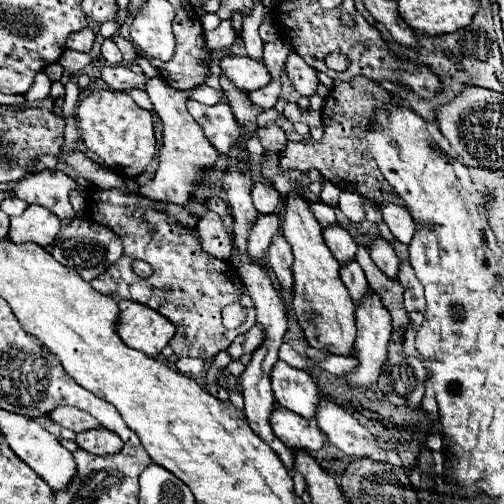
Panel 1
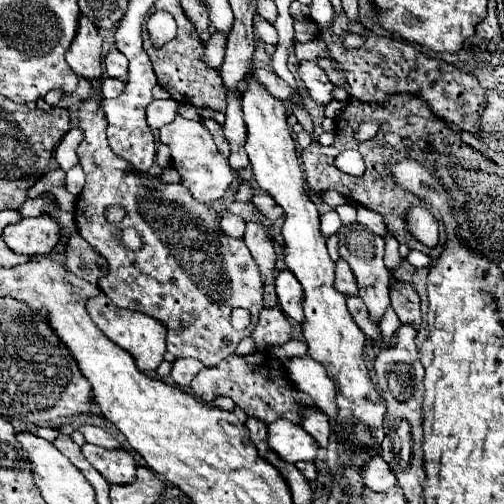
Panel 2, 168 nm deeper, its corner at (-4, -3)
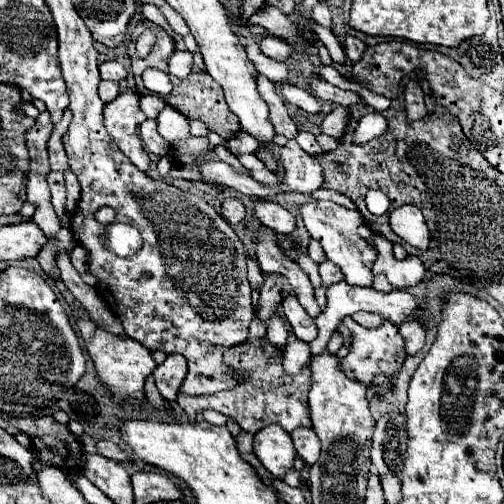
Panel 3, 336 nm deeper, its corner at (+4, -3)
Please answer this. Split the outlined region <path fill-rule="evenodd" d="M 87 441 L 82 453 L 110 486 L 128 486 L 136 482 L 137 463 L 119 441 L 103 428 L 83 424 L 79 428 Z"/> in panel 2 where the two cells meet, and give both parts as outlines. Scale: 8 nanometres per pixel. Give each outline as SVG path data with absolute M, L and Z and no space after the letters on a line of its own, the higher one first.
M83 424L79 428L79 431L81 431L85 440L91 445L97 445L108 450L119 450L123 448L119 441L109 431L103 428Z
M86 442L82 453L110 486L128 486L136 482L137 463L134 457L125 450L108 450Z

